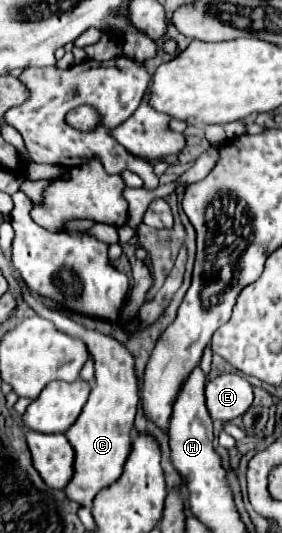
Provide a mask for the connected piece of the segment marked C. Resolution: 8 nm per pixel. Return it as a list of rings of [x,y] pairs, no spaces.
[[[25,292],[25,301],[39,316],[53,322],[57,329],[75,338],[81,338],[95,360],[95,386],[89,394],[89,400],[81,416],[65,432],[71,446],[75,448],[75,476],[67,484],[65,492],[79,506],[91,506],[95,494],[123,474],[123,464],[131,452],[133,422],[135,422],[137,404],[139,404],[139,382],[135,376],[135,358],[113,336],[101,334],[97,330],[87,330],[81,326],[79,320],[83,320],[82,317],[48,307],[31,292]]]

